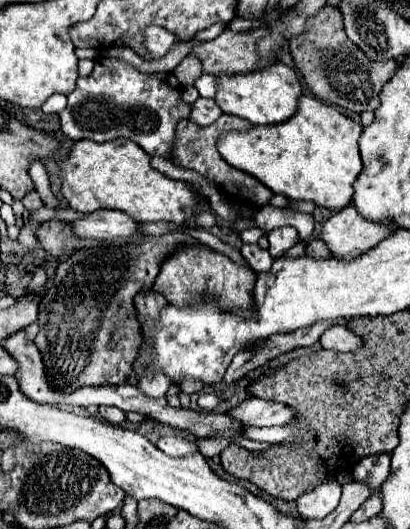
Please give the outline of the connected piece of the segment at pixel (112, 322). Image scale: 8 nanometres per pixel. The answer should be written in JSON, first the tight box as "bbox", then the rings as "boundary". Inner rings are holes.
{"bbox":[35,233,201,393],"boundary":[[[167,233],[161,237],[145,235],[145,241],[141,241],[141,245],[133,245],[133,241],[105,241],[101,245],[83,247],[75,251],[69,259],[59,263],[49,289],[39,303],[39,335],[35,339],[47,367],[47,377],[57,391],[69,393],[85,385],[137,383],[131,365],[141,347],[141,327],[135,319],[133,299],[137,293],[149,289],[155,283],[161,263],[185,245],[201,243],[187,233]]]}

